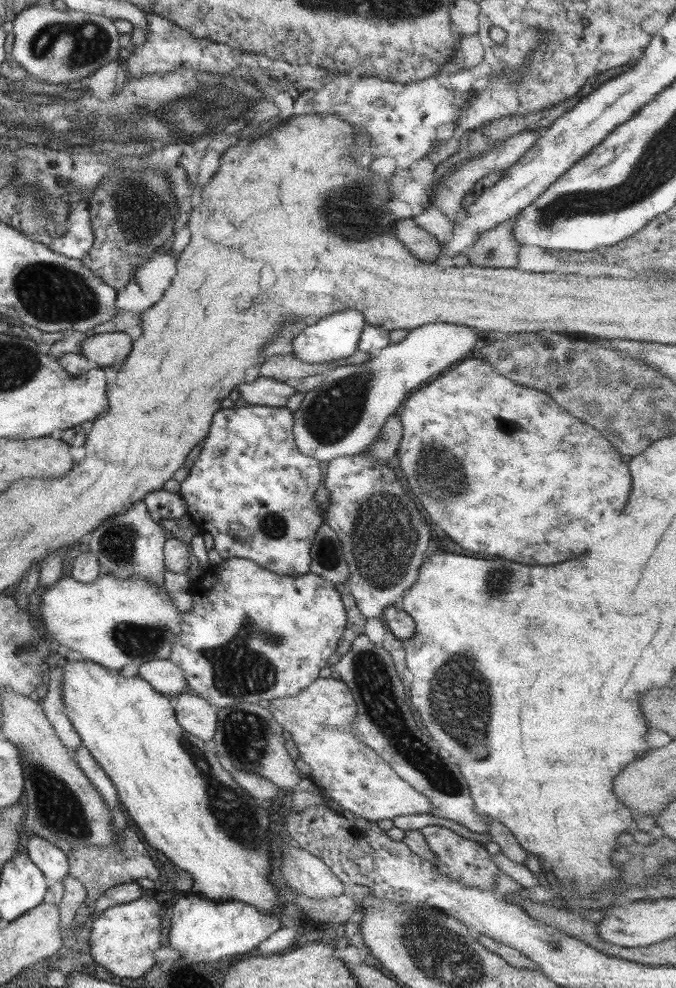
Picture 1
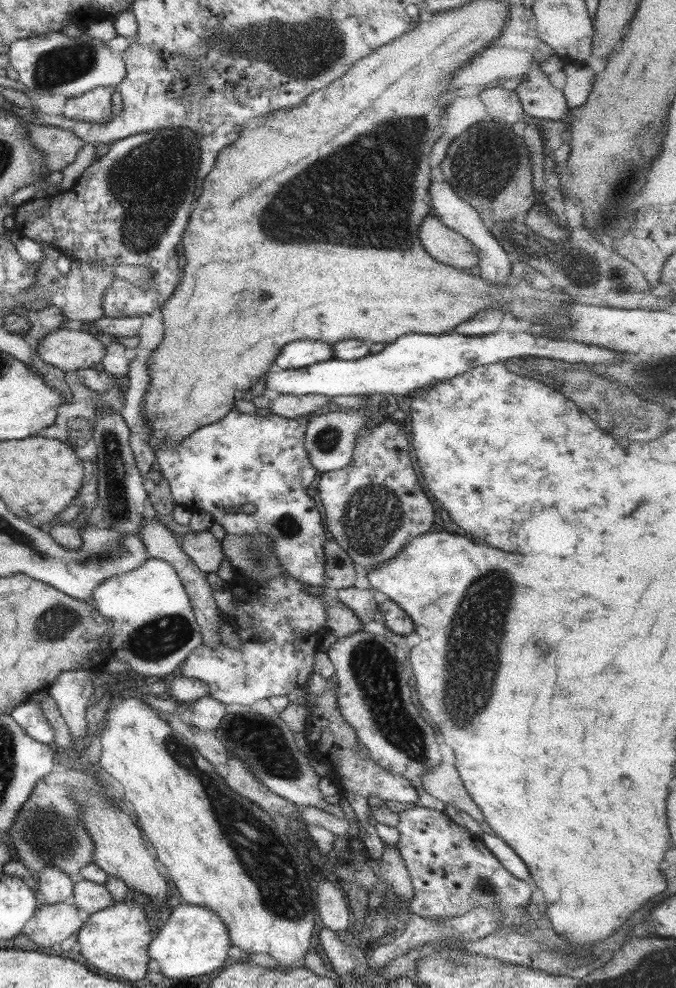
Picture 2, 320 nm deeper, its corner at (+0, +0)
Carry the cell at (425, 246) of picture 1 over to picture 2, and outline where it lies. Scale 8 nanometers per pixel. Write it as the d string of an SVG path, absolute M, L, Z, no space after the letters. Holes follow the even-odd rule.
M429 214L423 217L418 228L422 247L431 259L440 264L471 271L477 268L476 248L464 237Z

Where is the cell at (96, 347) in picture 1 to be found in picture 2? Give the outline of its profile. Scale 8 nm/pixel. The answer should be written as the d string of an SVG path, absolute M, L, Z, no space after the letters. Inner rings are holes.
M61 327L41 336L35 348L37 356L63 372L92 368L104 353L102 339L88 329L68 330Z

